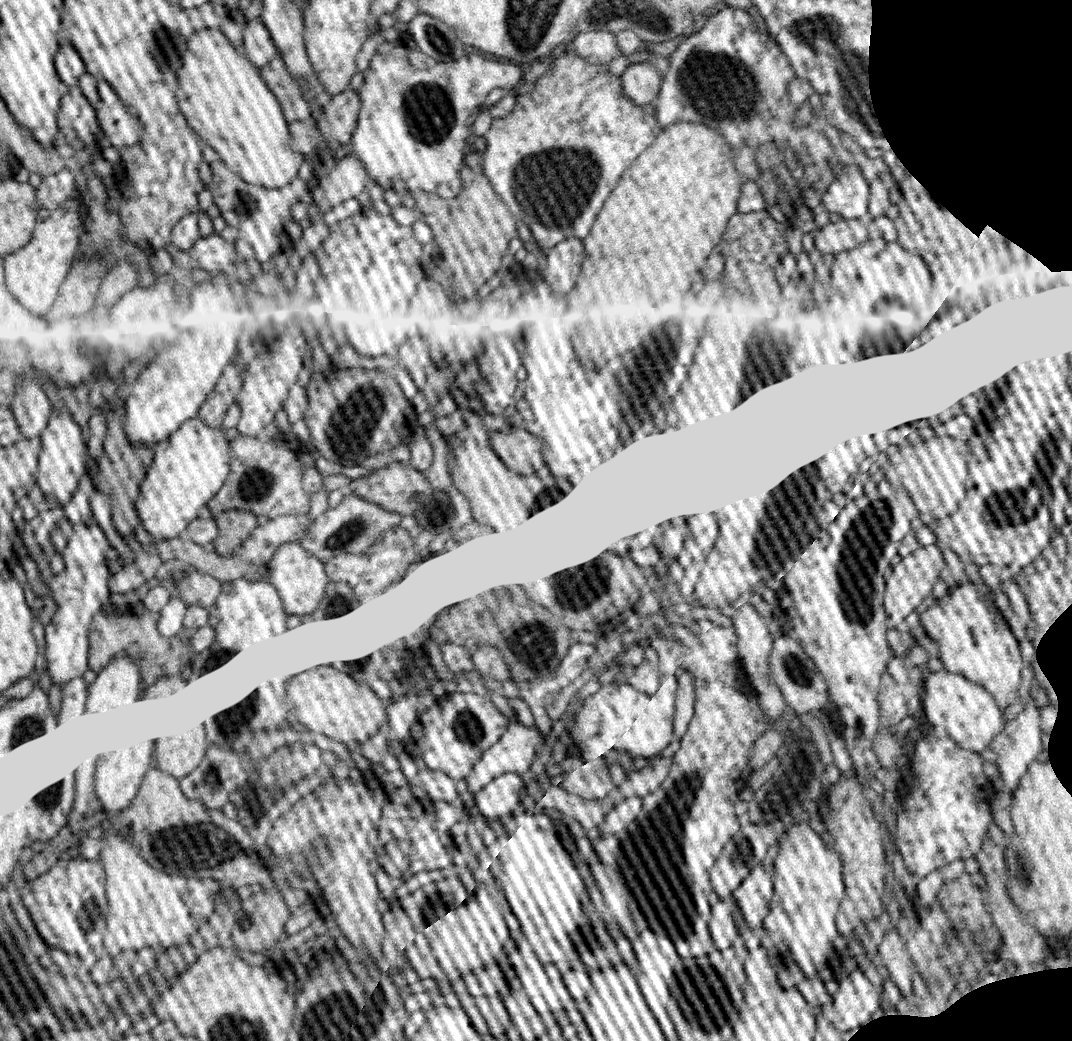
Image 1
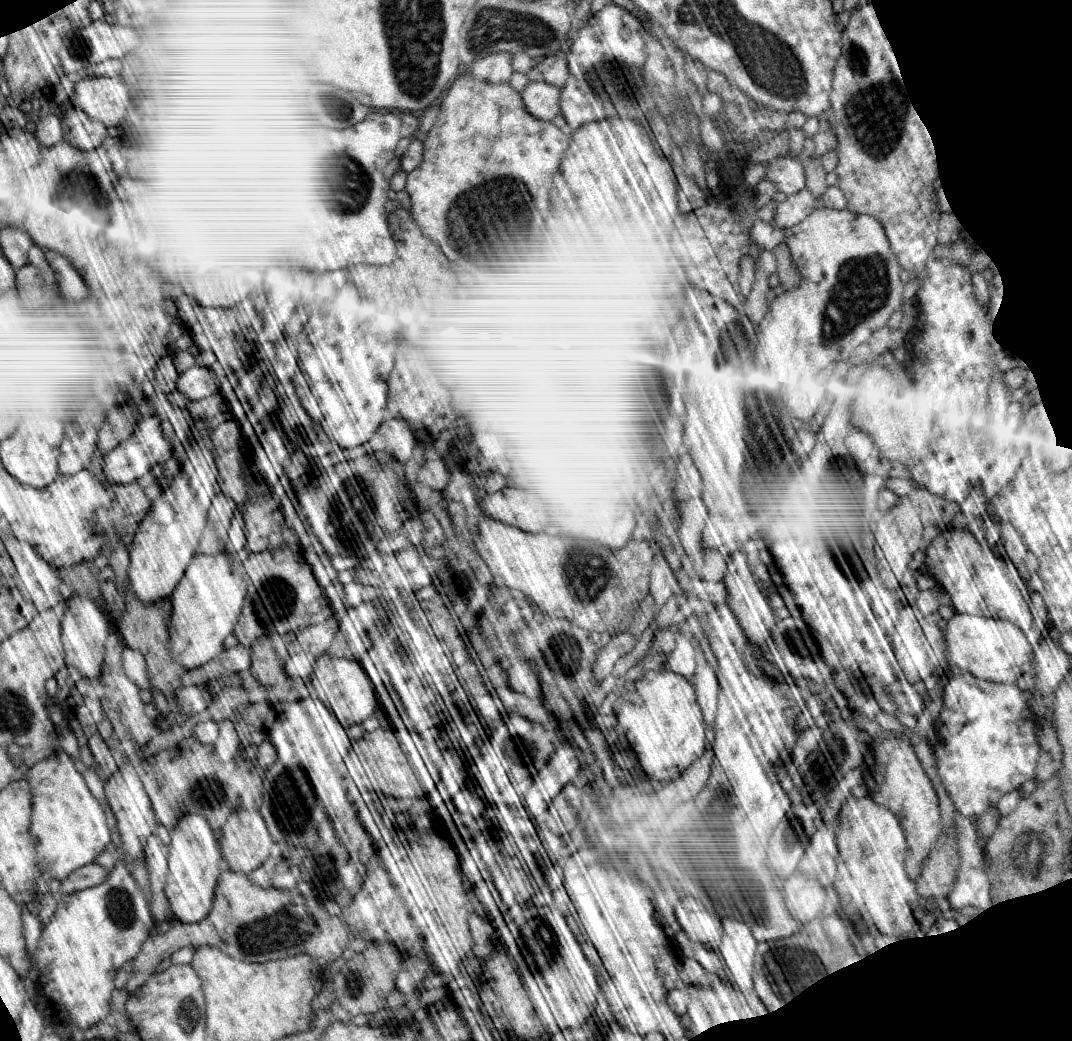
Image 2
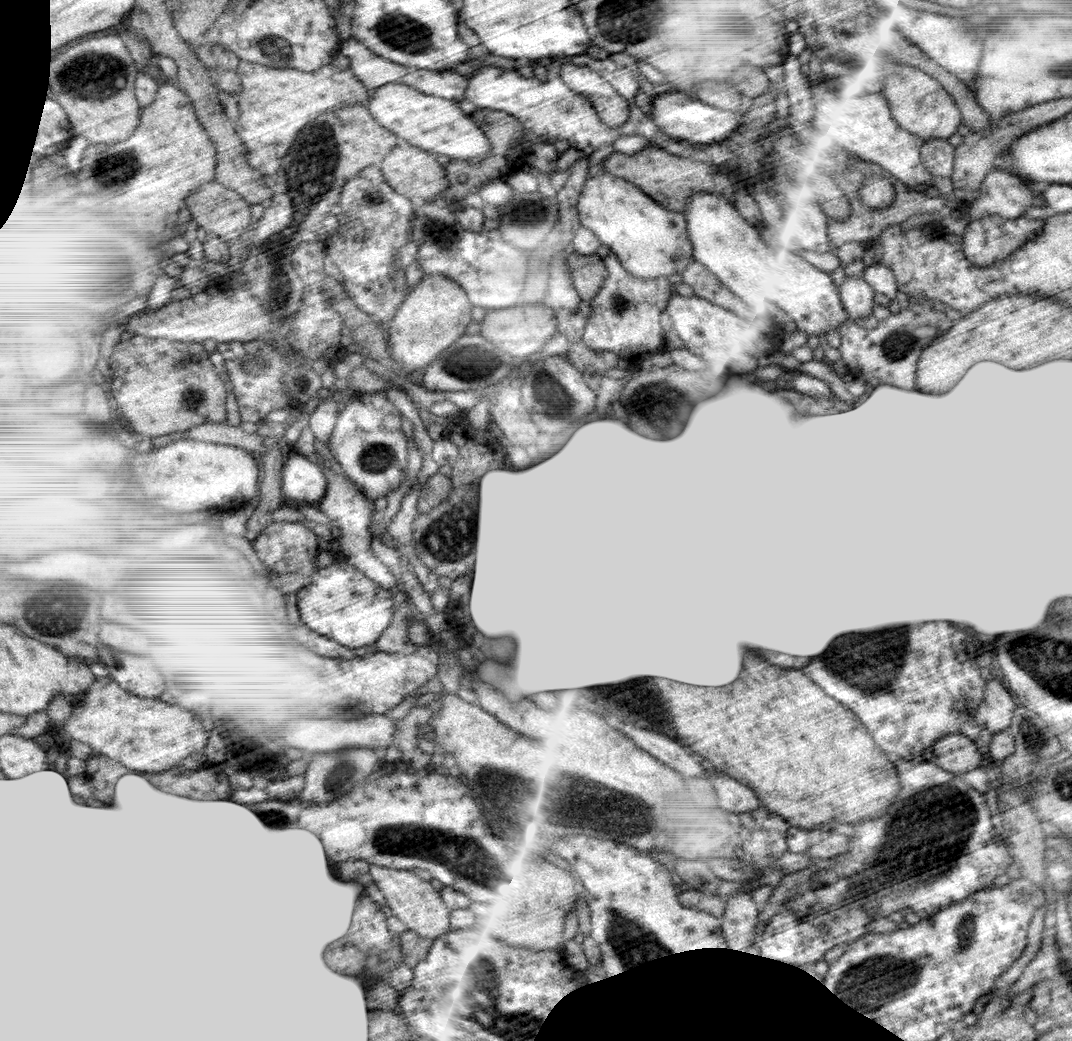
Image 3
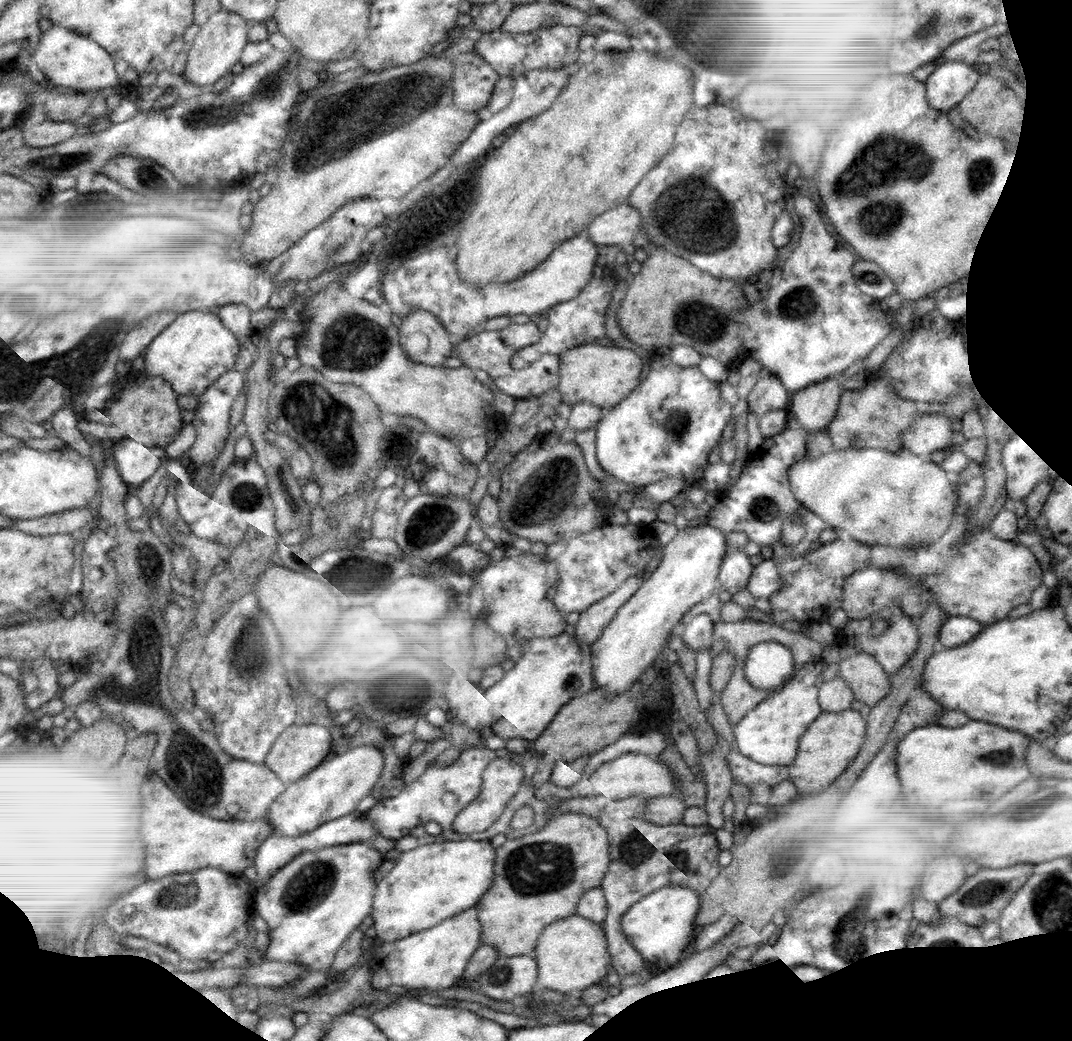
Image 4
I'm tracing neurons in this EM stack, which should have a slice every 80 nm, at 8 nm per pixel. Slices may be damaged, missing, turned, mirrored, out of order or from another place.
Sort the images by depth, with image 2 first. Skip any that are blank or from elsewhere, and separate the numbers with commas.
2, 1, 3, 4

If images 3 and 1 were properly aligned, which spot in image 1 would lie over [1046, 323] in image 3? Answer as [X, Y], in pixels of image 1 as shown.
[194, 58]

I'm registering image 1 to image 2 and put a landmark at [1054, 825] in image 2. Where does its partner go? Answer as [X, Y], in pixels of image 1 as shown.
[990, 911]

